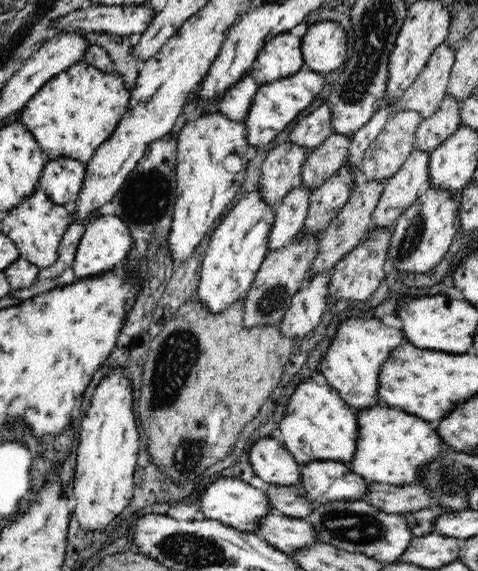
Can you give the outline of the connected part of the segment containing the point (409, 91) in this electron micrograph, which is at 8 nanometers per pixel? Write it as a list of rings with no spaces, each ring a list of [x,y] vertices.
[[[442,43],[436,48],[428,64],[406,89],[400,100],[402,111],[414,111],[429,119],[447,96],[450,70],[455,62],[455,49]]]

